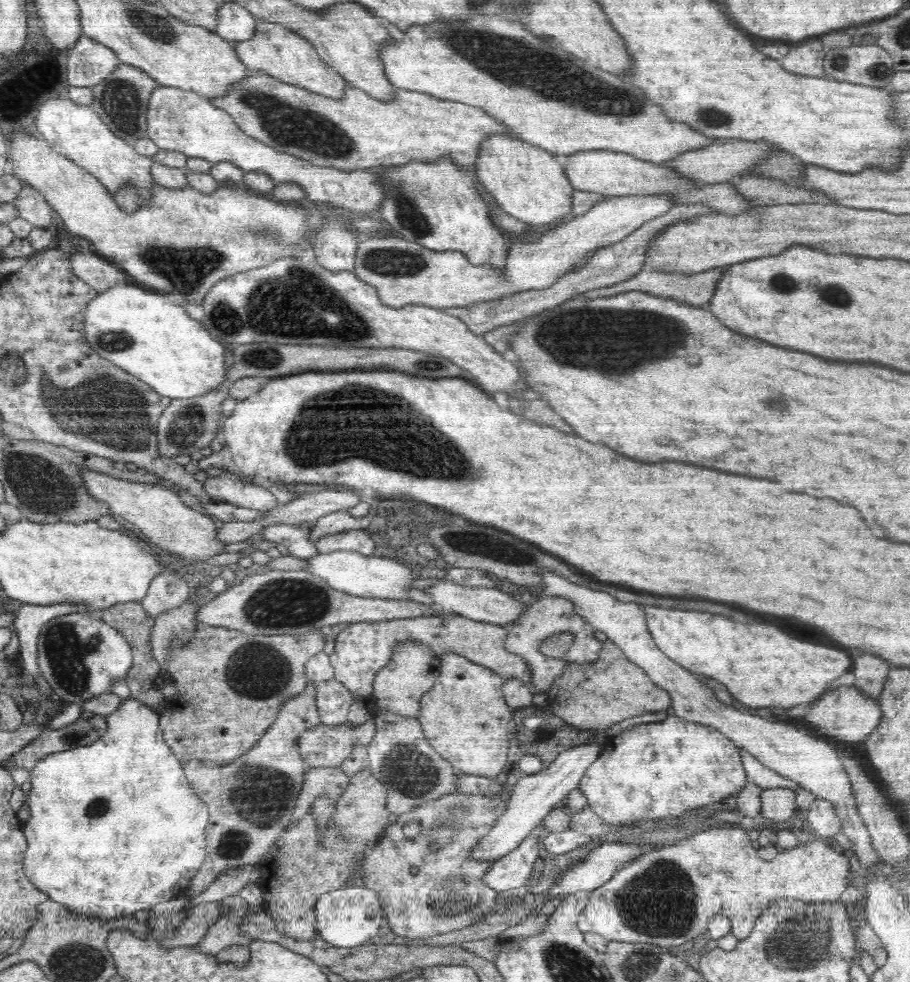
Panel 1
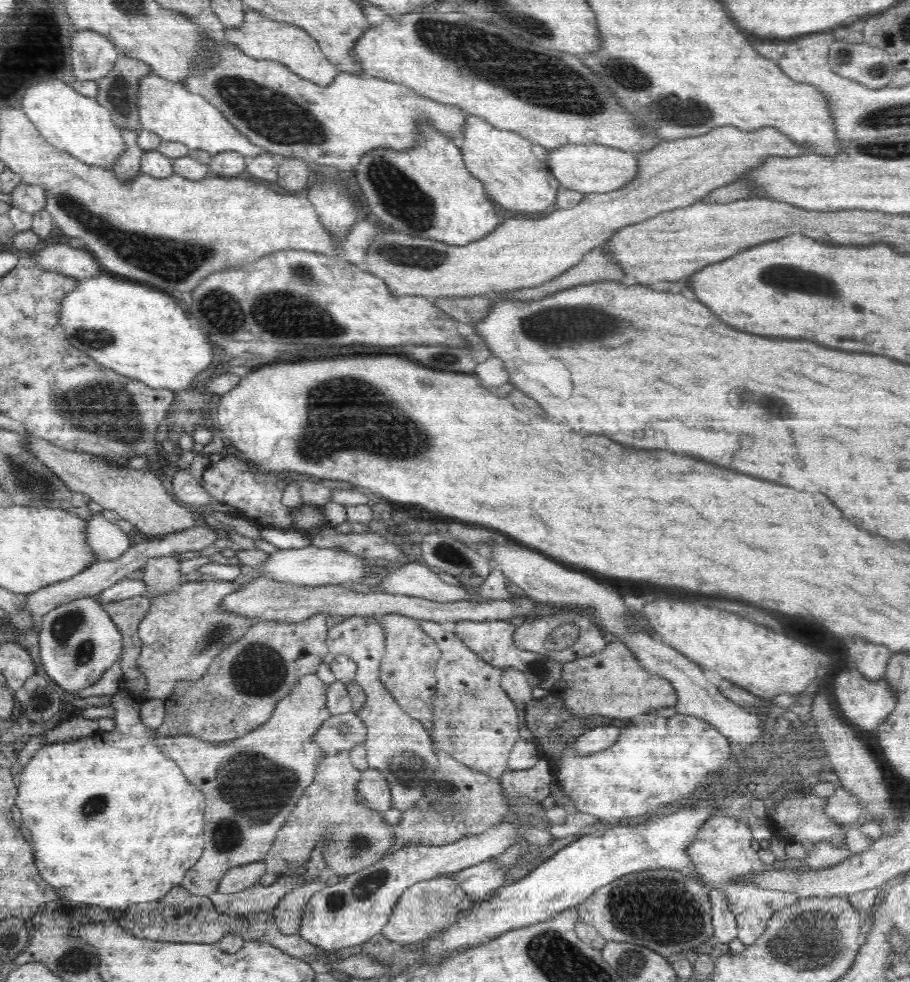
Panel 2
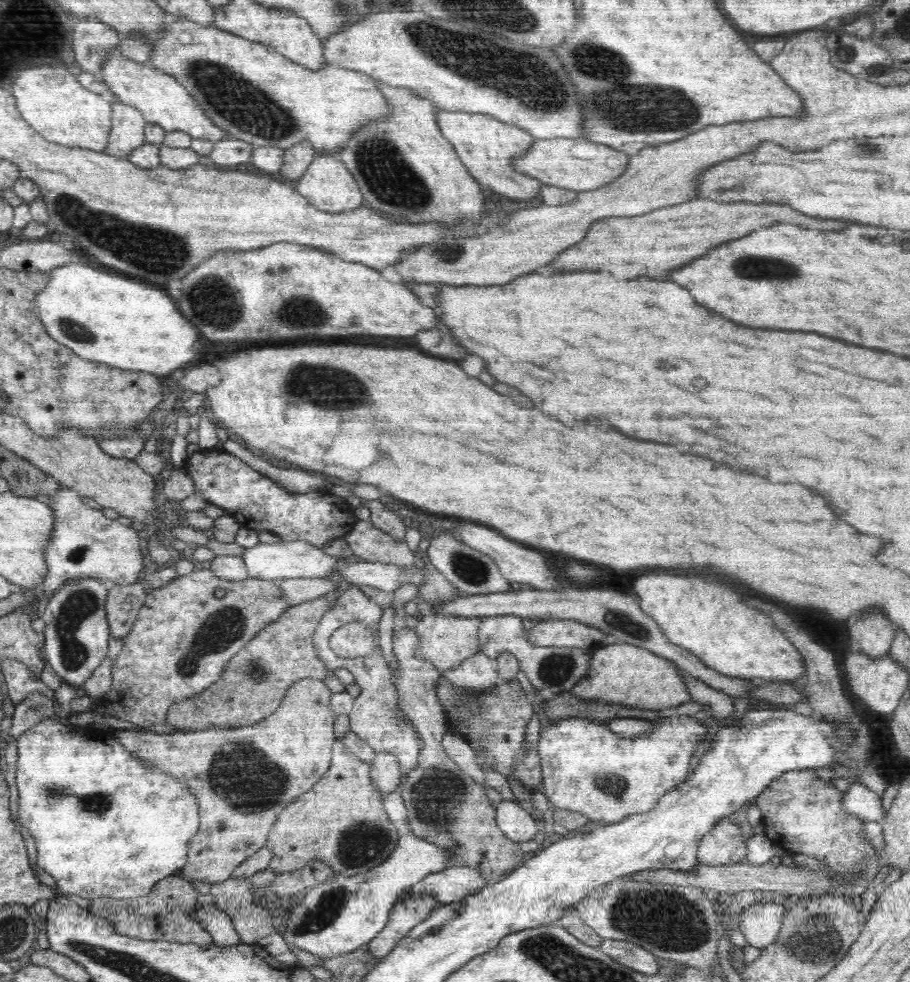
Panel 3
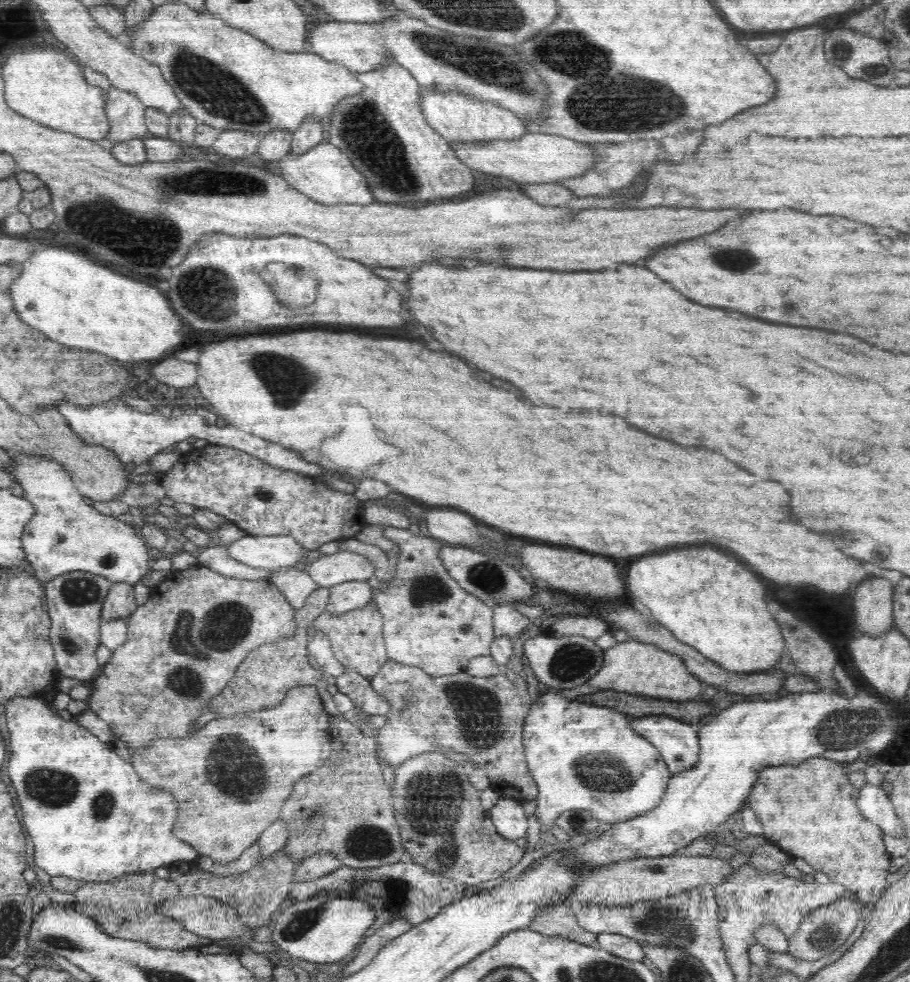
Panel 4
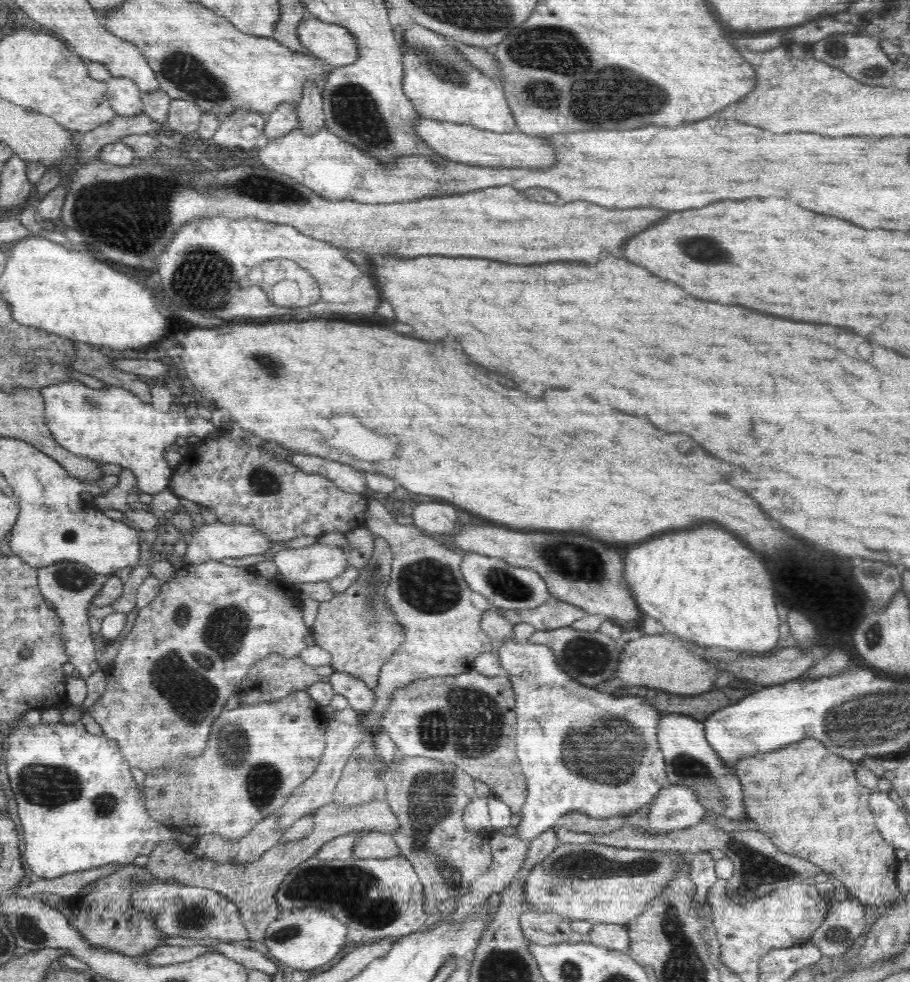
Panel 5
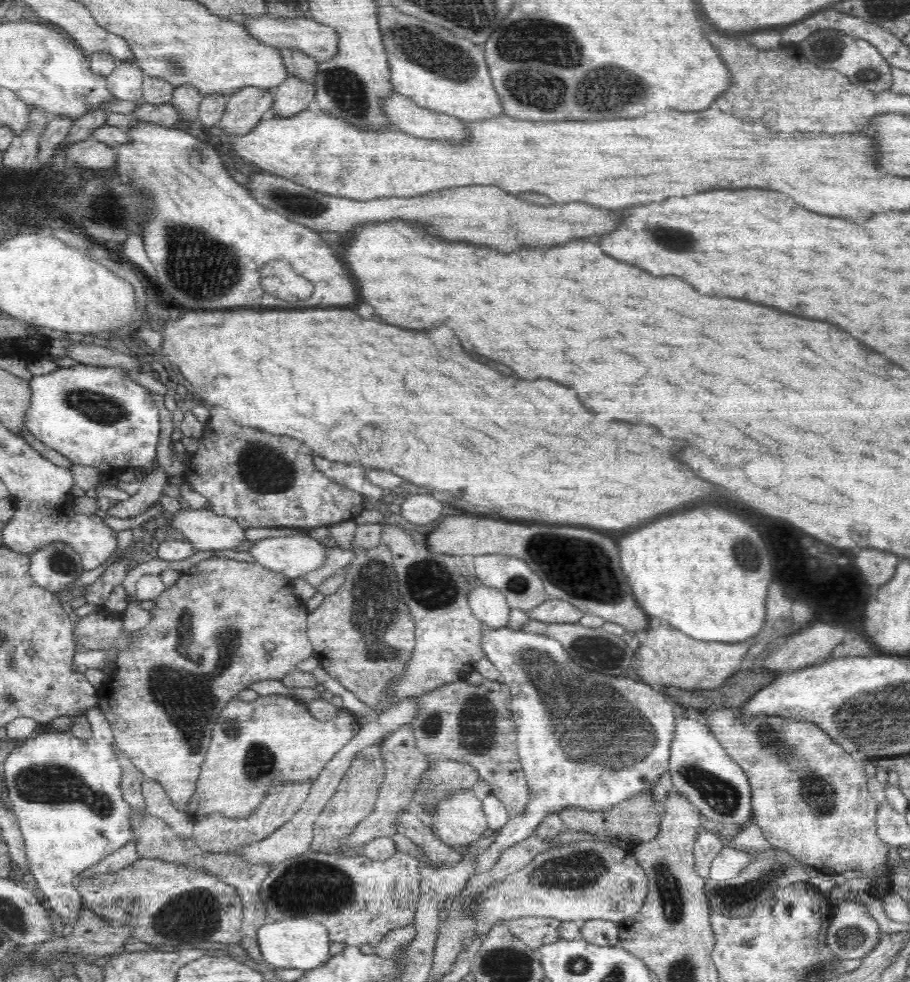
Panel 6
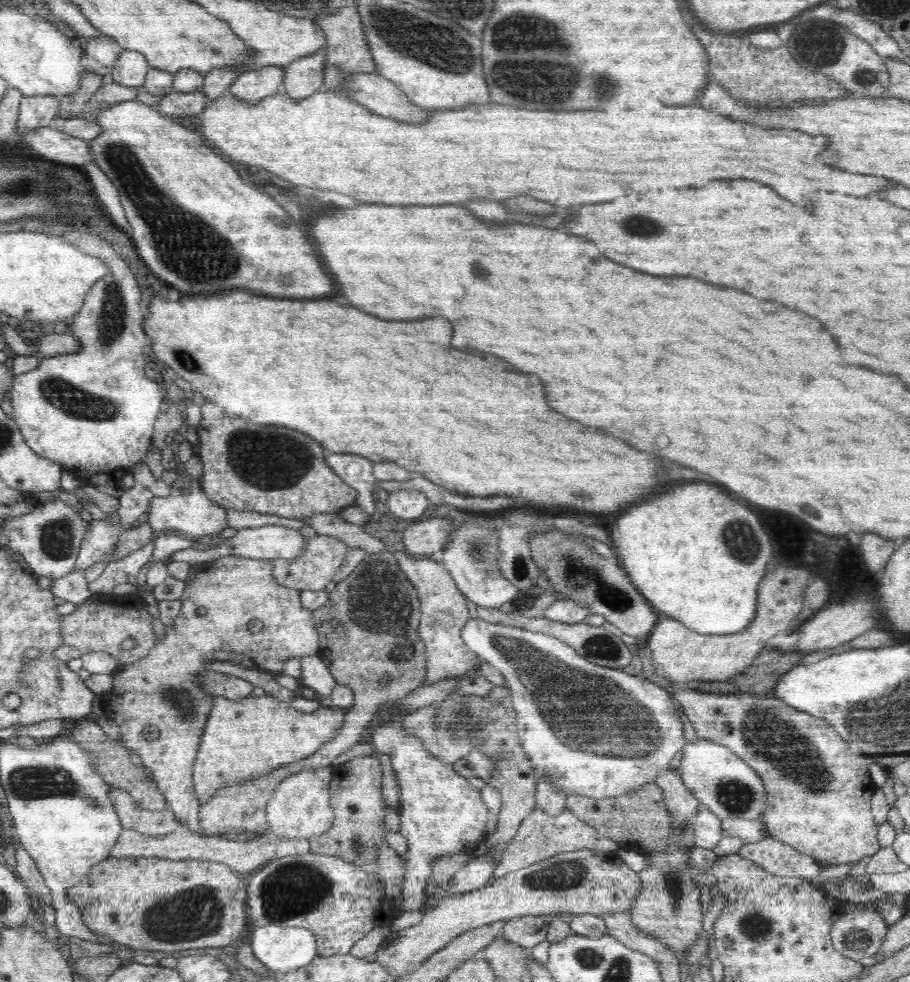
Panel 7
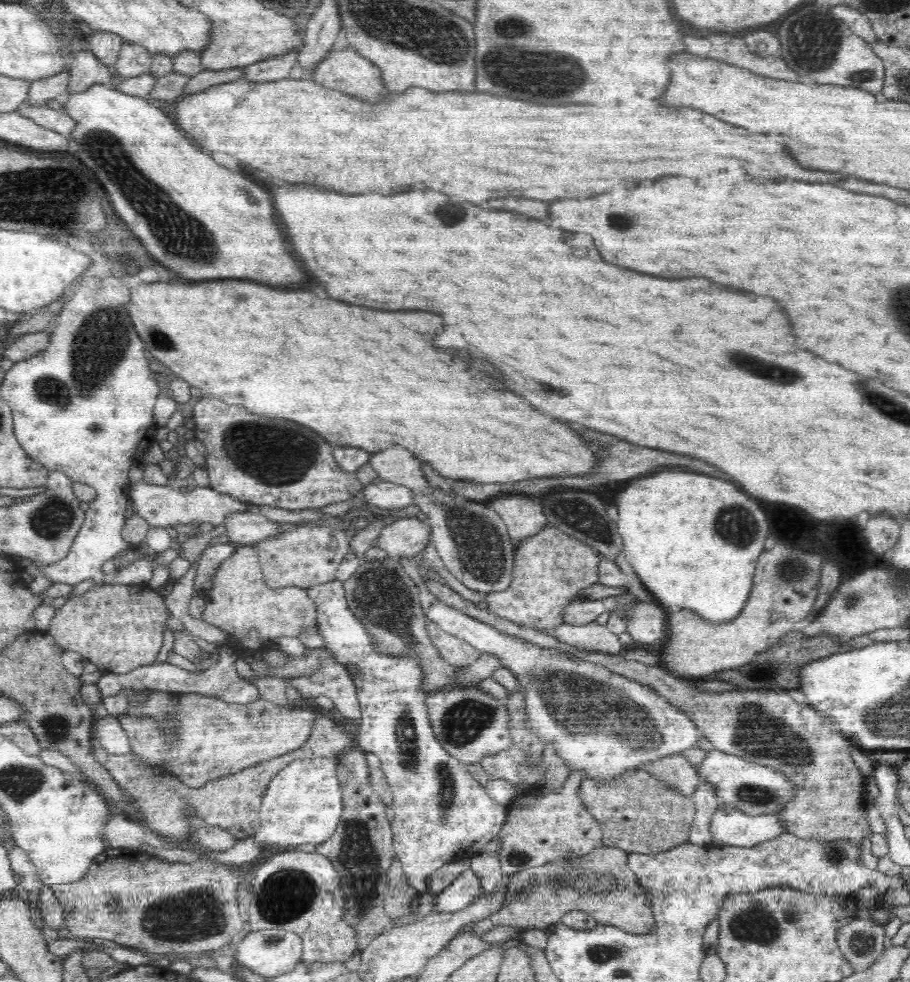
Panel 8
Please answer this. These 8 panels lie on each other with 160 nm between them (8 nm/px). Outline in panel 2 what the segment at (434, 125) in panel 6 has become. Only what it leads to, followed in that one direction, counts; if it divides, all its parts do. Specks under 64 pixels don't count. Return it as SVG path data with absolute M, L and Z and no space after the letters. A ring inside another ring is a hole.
M568 144L548 151L546 164L562 187L584 194L607 193L618 190L636 178L638 160L631 151L600 144Z

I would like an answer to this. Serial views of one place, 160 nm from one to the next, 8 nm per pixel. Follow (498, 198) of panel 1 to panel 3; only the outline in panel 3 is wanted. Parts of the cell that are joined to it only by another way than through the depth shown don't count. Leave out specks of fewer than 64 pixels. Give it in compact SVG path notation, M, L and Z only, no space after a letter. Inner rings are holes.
M436 108L435 119L443 137L452 144L459 160L482 187L491 188L492 192L514 200L530 200L539 194L544 184L528 175L516 173L511 165L534 146L535 138L528 131L482 113Z

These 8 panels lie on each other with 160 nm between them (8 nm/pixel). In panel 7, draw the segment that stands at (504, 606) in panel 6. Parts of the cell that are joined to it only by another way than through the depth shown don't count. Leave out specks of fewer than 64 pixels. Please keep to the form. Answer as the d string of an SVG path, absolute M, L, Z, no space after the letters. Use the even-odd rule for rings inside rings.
M472 516L459 518L463 523L451 532L451 542L430 558L442 563L454 579L460 592L466 596L470 604L480 607L498 609L501 604L512 603L518 596L518 588L502 575L498 565L500 554L499 528L490 518Z

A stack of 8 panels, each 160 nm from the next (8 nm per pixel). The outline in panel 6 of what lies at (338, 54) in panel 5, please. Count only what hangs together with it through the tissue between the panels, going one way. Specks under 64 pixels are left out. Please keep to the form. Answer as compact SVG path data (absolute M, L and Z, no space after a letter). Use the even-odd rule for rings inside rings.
M268 12L255 17L249 17L248 15L232 15L228 19L242 24L256 40L264 43L266 46L277 48L280 51L284 48L299 50L311 56L311 58L318 63L332 58L339 49L339 38L336 30L316 22L310 16L308 18L285 19L273 17Z

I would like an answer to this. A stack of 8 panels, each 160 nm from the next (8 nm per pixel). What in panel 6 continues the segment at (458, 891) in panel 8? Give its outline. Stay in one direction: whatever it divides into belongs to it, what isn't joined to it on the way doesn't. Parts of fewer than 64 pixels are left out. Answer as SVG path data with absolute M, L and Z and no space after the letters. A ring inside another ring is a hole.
M507 627L496 628L482 634L480 647L490 663L496 666L501 675L500 682L512 691L509 709L516 725L517 751L530 796L526 810L509 819L494 842L477 856L472 877L488 872L506 848L528 838L548 814L569 806L605 811L631 796L650 791L669 770L670 746L678 713L666 693L658 692L662 688L630 678L589 672L573 662L569 652L554 638L524 630L516 632Z

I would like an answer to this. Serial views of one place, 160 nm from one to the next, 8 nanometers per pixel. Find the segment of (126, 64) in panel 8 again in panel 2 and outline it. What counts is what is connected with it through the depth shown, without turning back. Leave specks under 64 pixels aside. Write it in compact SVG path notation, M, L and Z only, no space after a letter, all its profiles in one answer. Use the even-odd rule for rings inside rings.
M122 129L121 135L126 144L126 150L120 158L116 158L114 166L112 166L113 172L120 180L134 180L134 176L138 176L141 173L141 158L145 154L145 151L141 149L141 146L136 142L139 131Z

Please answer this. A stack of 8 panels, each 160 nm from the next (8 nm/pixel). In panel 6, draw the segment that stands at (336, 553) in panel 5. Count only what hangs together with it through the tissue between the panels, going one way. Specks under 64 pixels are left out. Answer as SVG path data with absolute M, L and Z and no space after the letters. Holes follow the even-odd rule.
M308 534L270 536L261 540L247 542L246 545L248 546L248 554L254 558L256 563L274 572L282 573L290 580L303 578L303 574L315 571L323 565L327 557L327 547L324 547L318 540L311 538Z

